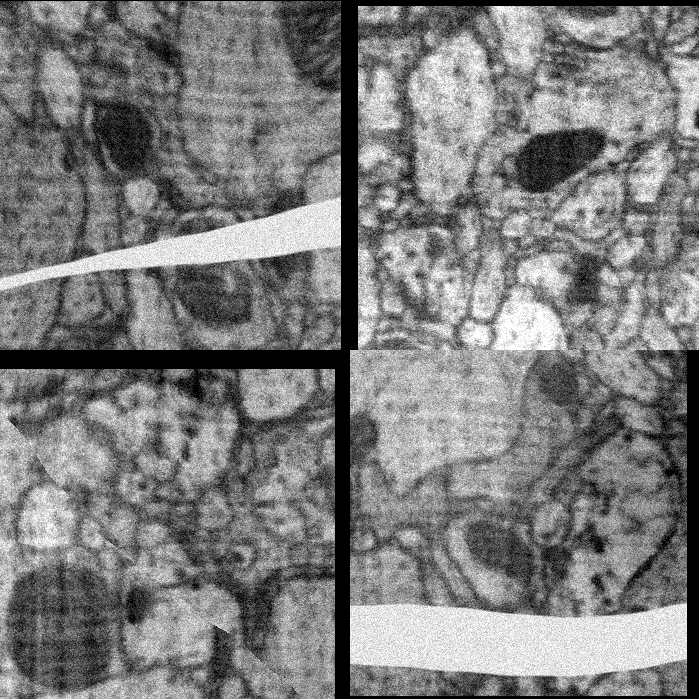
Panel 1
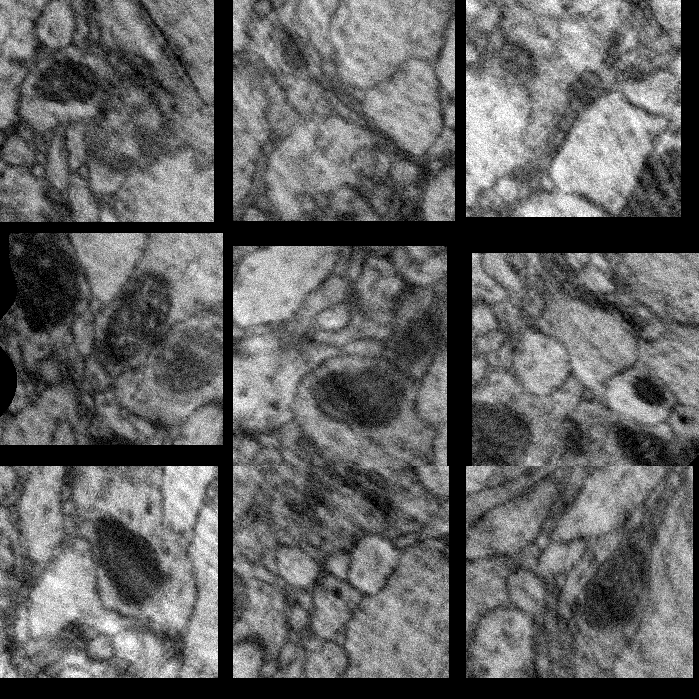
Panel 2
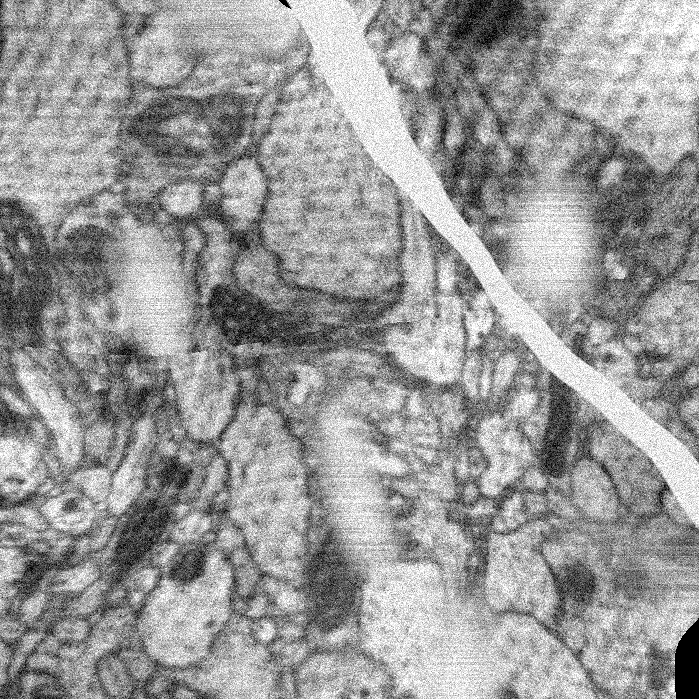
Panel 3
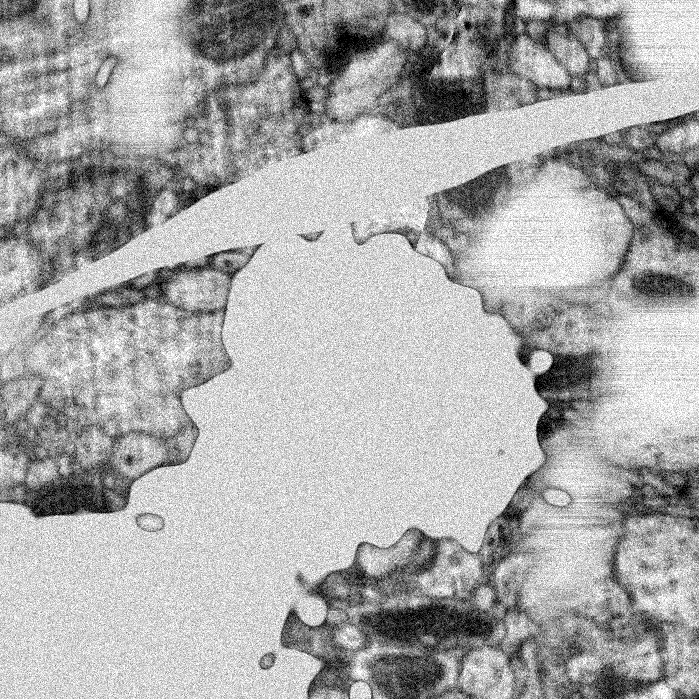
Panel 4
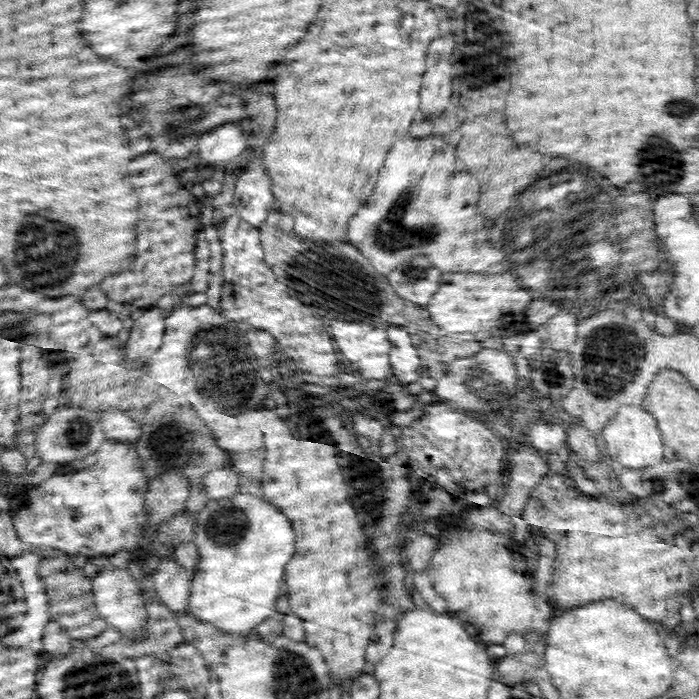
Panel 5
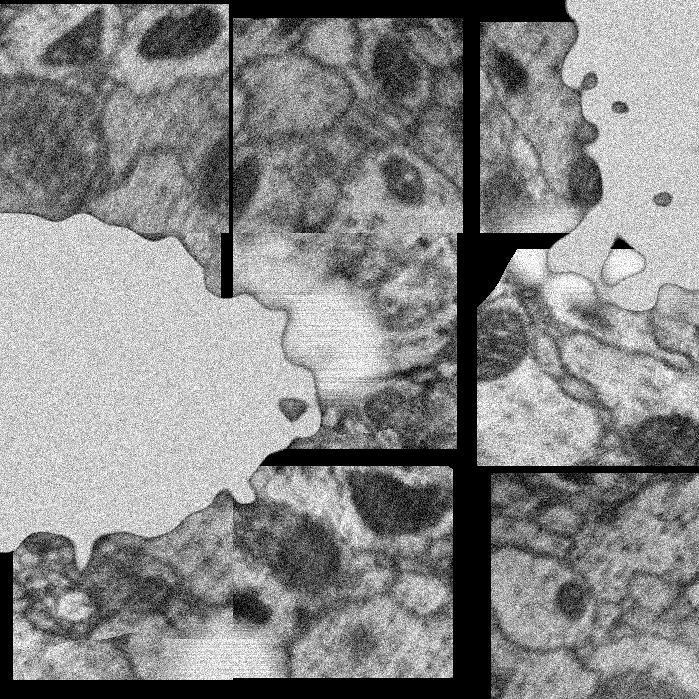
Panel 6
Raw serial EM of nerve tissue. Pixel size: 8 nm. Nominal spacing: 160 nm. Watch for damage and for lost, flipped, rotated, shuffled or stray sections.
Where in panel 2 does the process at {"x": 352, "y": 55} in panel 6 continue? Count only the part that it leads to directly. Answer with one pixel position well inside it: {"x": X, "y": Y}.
{"x": 543, "y": 363}

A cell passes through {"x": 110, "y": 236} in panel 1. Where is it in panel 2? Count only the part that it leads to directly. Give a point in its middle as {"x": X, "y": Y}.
{"x": 336, "y": 600}

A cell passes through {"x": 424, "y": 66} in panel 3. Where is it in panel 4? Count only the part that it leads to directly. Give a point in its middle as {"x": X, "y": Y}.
{"x": 93, "y": 448}

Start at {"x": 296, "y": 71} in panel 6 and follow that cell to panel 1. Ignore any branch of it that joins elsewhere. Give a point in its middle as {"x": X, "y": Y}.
{"x": 11, "y": 437}

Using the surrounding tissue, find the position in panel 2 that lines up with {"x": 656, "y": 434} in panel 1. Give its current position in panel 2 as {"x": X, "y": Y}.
{"x": 514, "y": 588}

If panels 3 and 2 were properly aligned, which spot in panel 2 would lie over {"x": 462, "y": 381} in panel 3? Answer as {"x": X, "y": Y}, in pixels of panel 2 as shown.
{"x": 420, "y": 156}

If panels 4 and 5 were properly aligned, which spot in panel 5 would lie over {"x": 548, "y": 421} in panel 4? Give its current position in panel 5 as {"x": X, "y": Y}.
{"x": 418, "y": 538}

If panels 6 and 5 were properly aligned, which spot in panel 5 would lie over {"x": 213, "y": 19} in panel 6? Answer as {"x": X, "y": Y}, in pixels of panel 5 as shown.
{"x": 399, "y": 184}

